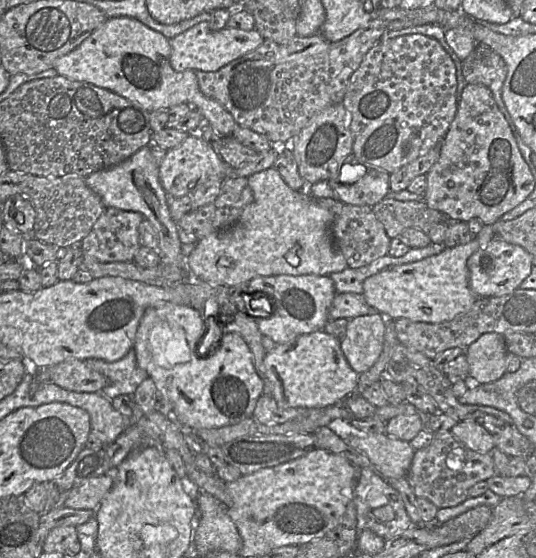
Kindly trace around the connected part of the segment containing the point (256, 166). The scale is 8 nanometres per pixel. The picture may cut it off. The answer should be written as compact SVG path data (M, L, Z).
M189 134L189 136L178 147L168 150L159 164L159 179L167 196L181 197L191 194L199 186L209 179L226 179L230 177L246 177L269 169L280 154L280 148L273 146L270 150L258 153L251 161L239 168L232 168L226 164L200 135Z

